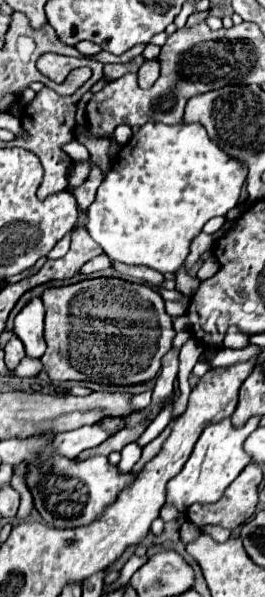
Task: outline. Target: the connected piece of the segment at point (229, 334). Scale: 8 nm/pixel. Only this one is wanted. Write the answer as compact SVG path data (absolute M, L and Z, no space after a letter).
M230 327L226 331L226 337L224 337L224 347L230 347L230 349L242 349L246 347L248 343L248 335L238 331L238 327Z

